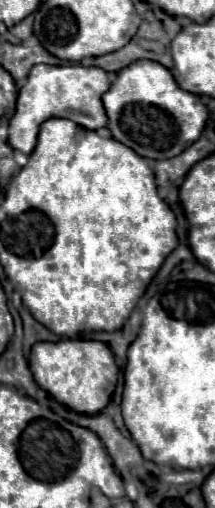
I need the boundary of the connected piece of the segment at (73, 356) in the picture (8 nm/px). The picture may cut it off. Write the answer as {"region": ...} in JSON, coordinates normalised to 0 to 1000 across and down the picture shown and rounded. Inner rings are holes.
{"region":[[[288,667],[260,675],[167,675],[149,683],[130,715],[167,754],[205,770],[223,770],[260,789],[391,817],[465,813],[502,797],[512,778],[540,766],[540,746],[530,762],[493,762],[493,750],[502,738],[549,738],[553,724],[530,715],[530,699],[502,679],[465,671]]]}

